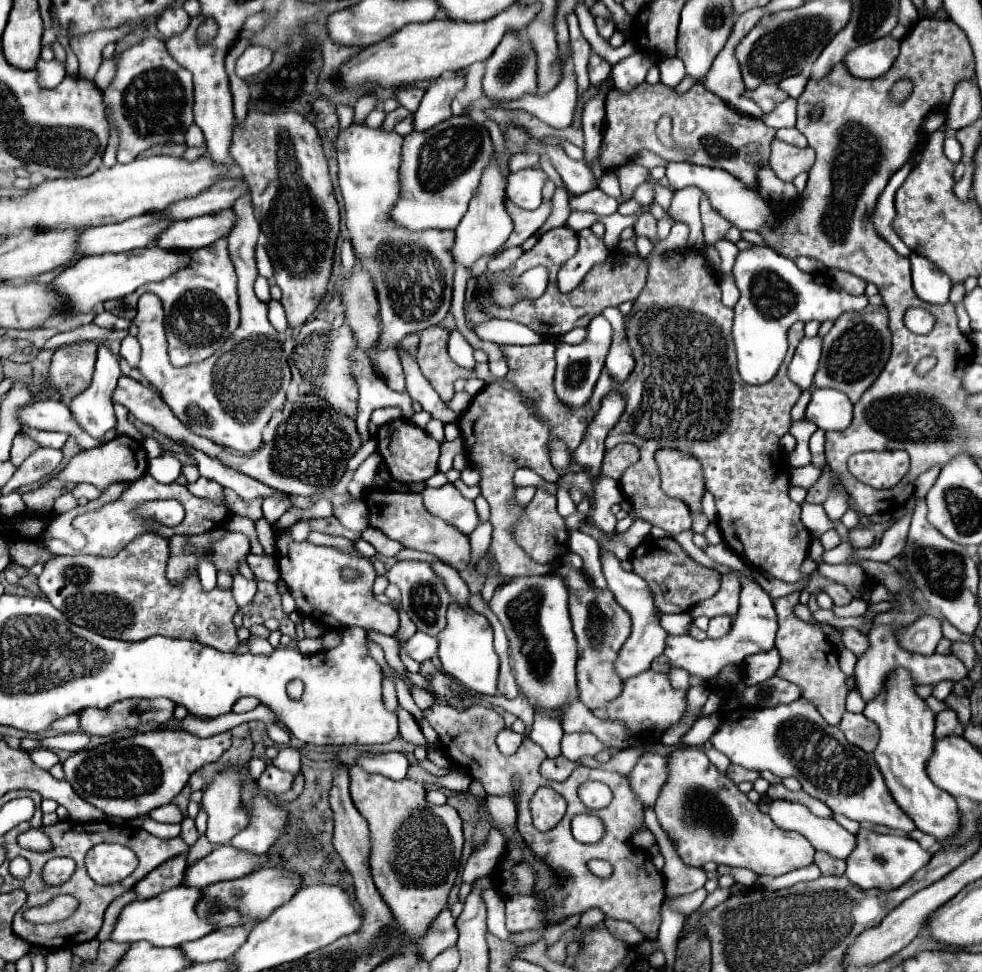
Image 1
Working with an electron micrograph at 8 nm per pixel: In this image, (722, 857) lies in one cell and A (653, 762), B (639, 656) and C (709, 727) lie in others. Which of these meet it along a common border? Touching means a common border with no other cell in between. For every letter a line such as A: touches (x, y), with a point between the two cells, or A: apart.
A: touches (664, 782)
B: apart
C: touches (690, 745)

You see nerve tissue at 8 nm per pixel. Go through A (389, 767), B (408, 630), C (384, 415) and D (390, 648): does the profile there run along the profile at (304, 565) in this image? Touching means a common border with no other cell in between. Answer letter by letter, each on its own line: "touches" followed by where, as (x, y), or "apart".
A: apart
B: touches (399, 620)
C: apart
D: touches (380, 632)

